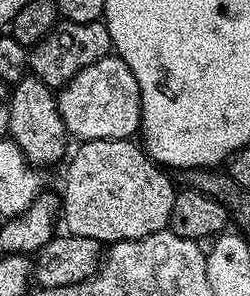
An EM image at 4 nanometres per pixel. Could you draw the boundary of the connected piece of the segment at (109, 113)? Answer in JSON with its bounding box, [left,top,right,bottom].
[57,55,141,141]

